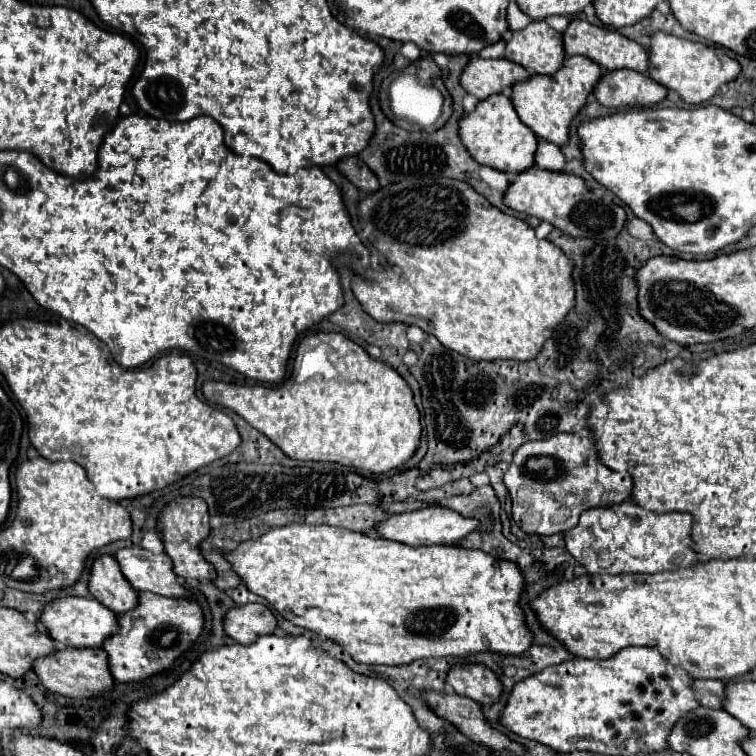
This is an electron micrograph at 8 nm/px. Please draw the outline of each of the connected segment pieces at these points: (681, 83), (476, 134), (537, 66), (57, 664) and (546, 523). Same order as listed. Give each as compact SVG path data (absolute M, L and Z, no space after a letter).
M655 32L651 36L649 48L649 76L675 90L687 104L705 104L709 102L721 86L727 86L741 74L741 64L727 56L719 46L707 46L701 42L689 42L685 38L677 38L665 32Z
M495 94L483 102L477 104L475 112L469 112L461 122L461 140L465 148L471 152L471 156L481 164L495 168L505 174L521 174L527 168L535 166L535 152L537 152L537 136L531 132L529 126L525 126L517 110L513 110L513 102L505 94Z
M531 20L525 30L509 34L505 58L515 62L515 64L521 64L531 74L555 74L555 72L559 72L563 68L563 62L565 62L563 36L561 36L561 32L553 30L545 20L539 20L539 22Z
M71 648L71 650L57 650L47 658L39 658L35 662L35 674L41 678L43 686L55 694L67 698L95 698L109 690L113 690L115 678L109 674L109 658L103 648Z
M555 434L549 440L523 444L503 478L511 500L513 520L527 534L551 536L573 530L585 510L599 506L615 506L631 498L633 482L625 472L607 468L591 436Z

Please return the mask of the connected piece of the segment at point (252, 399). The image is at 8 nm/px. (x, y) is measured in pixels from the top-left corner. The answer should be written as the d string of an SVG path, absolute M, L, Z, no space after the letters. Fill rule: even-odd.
M339 332L309 333L296 351L292 382L291 377L279 386L205 382L203 394L209 402L237 412L295 460L337 462L387 474L413 458L421 442L421 414L409 384L397 370L371 358L365 348ZM339 370L353 378L339 382Z

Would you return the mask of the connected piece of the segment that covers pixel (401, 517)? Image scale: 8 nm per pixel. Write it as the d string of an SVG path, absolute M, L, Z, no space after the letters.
M429 506L417 512L407 512L407 514L395 514L383 526L379 526L377 534L395 540L395 542L405 542L409 546L435 546L435 544L455 544L463 540L467 534L479 530L479 520L477 518L463 518L455 510L443 508L443 506Z

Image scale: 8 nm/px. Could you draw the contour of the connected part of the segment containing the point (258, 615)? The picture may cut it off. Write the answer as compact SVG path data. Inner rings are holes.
M263 604L235 606L225 616L225 632L239 644L253 644L259 636L273 634L277 620Z

